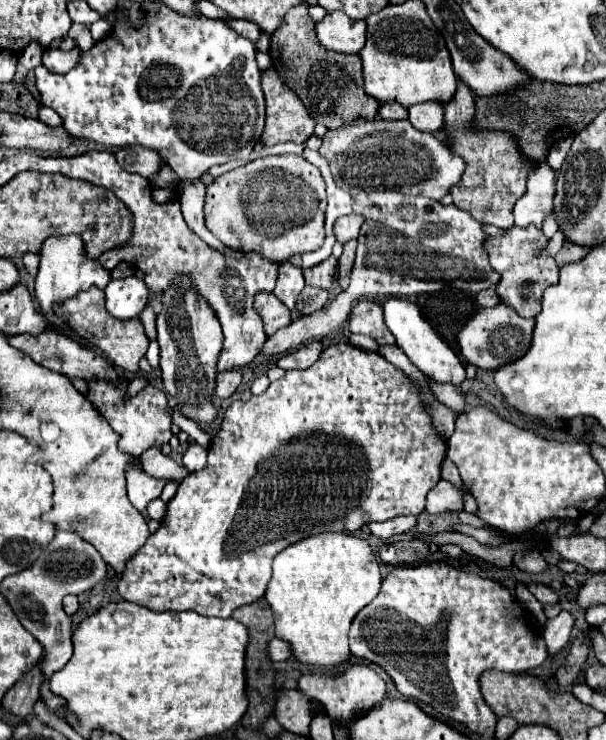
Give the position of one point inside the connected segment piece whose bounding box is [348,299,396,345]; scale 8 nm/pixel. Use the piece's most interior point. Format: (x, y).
(366, 318)

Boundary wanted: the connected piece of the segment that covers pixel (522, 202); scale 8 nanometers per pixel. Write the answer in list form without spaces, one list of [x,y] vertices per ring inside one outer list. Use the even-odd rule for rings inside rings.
[[[540,161],[538,167],[528,175],[528,191],[516,201],[516,225],[542,227],[544,217],[552,213],[554,207],[554,183],[556,173],[546,165],[546,161]]]

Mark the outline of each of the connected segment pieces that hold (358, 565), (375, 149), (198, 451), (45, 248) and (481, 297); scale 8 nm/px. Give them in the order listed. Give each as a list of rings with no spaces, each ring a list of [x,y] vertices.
[[[322,533],[286,547],[274,557],[274,573],[266,589],[266,601],[274,617],[274,635],[290,643],[292,657],[318,669],[332,669],[348,661],[348,629],[360,609],[364,609],[380,591],[380,565],[368,541],[348,533]]]
[[[380,117],[366,121],[356,119],[322,137],[320,155],[328,161],[334,181],[340,189],[398,191],[404,195],[424,195],[440,201],[464,173],[464,159],[454,155],[446,141],[422,133],[410,121],[382,121]]]
[[[190,443],[188,449],[182,453],[182,463],[184,467],[192,473],[192,471],[200,471],[206,467],[206,447],[200,447],[198,443]]]
[[[64,235],[64,237],[48,237],[42,243],[40,249],[40,267],[38,267],[38,275],[36,275],[36,299],[40,301],[42,313],[46,315],[46,321],[50,327],[62,331],[66,329],[66,325],[62,323],[62,319],[58,319],[52,311],[52,307],[56,303],[62,303],[70,297],[76,297],[80,293],[80,289],[90,289],[92,285],[96,285],[98,289],[104,289],[110,283],[110,271],[102,269],[98,259],[90,259],[84,253],[84,241],[78,235]]]
[[[484,289],[482,293],[476,293],[476,303],[480,305],[480,307],[494,307],[494,305],[498,305],[500,303],[500,299],[498,299],[498,295],[496,295],[496,289]]]

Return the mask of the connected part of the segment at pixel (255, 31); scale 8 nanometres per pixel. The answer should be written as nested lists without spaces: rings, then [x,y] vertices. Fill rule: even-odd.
[[[234,19],[234,21],[228,21],[230,27],[234,27],[234,31],[238,31],[240,35],[248,37],[250,41],[258,41],[258,35],[260,35],[260,27],[252,21],[242,21],[242,19]]]

